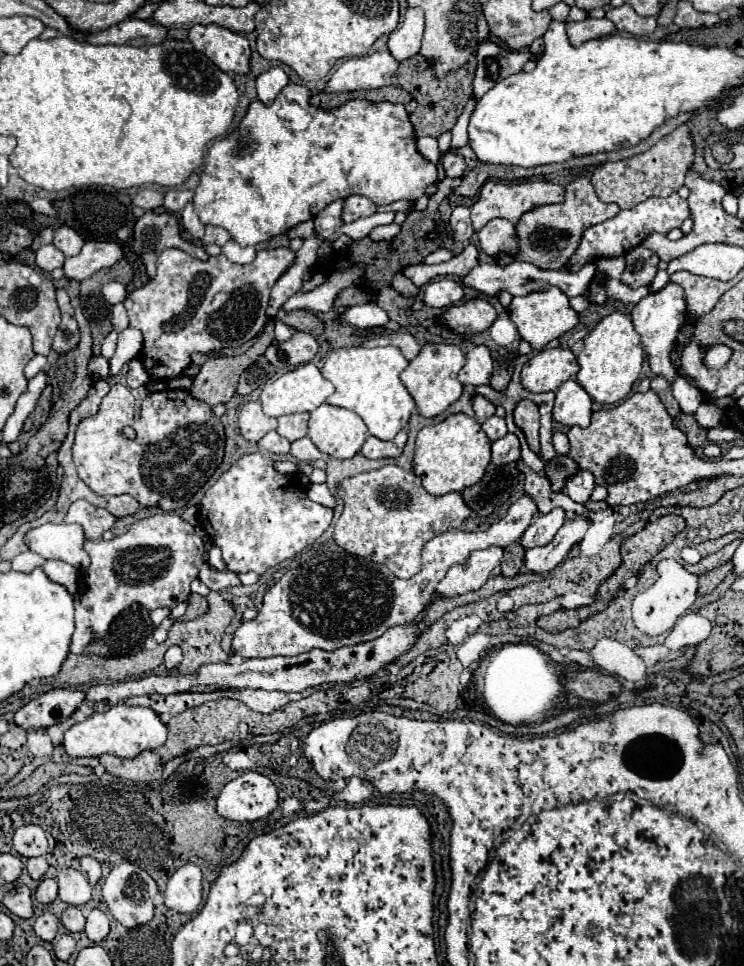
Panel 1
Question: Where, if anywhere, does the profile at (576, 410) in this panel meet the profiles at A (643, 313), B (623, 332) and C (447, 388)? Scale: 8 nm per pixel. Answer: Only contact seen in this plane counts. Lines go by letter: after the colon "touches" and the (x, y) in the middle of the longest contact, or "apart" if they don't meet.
A: apart
B: touches (583, 388)
C: apart

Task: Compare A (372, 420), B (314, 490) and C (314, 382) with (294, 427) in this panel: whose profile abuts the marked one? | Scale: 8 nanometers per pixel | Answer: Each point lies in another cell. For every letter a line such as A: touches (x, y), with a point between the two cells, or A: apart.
A: apart
B: apart
C: touches (293, 413)

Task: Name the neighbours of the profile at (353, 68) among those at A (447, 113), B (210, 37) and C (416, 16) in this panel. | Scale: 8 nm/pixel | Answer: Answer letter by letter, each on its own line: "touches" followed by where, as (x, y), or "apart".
A: touches (394, 73)
B: apart
C: touches (393, 55)

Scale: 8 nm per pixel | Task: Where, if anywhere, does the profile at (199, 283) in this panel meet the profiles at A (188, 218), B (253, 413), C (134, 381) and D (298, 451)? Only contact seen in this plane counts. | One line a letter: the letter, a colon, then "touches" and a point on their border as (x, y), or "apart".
A: apart
B: apart
C: touches (143, 366)
D: apart

